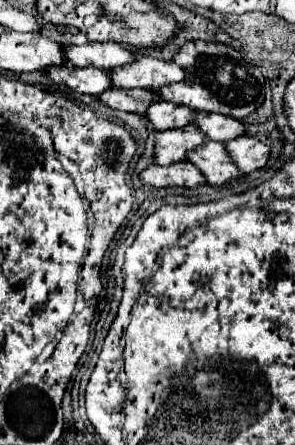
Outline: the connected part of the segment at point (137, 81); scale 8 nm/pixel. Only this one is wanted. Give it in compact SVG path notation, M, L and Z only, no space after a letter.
M141 55L137 61L113 69L111 77L113 85L121 89L159 89L171 83L181 83L181 79L185 79L185 71L173 61L161 61L149 55Z

